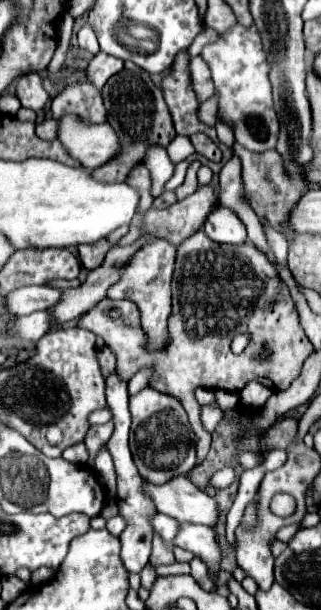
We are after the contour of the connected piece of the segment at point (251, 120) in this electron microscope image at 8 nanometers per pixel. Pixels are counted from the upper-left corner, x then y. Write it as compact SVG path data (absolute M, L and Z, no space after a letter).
M238 23L236 27L232 27L224 35L220 35L216 43L206 45L200 55L210 65L214 87L220 93L220 111L218 111L218 115L234 129L236 141L240 145L244 145L246 149L258 151L258 153L274 149L276 141L278 141L278 127L280 125L278 125L278 117L276 117L274 107L272 107L272 85L270 85L270 79L268 79L268 63L266 63L266 55L262 51L262 41L260 41L260 35L258 35L256 27L252 25L250 29L246 29Z

